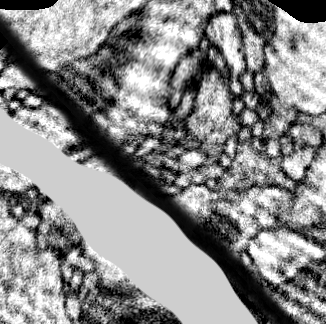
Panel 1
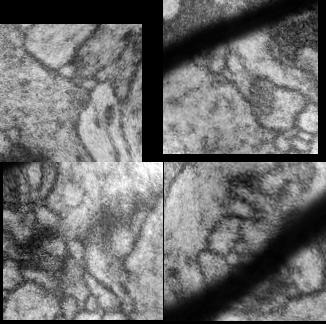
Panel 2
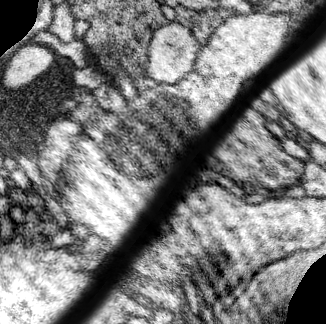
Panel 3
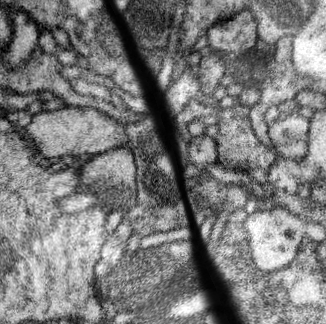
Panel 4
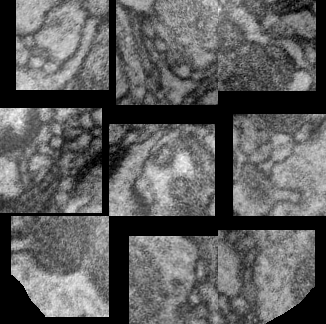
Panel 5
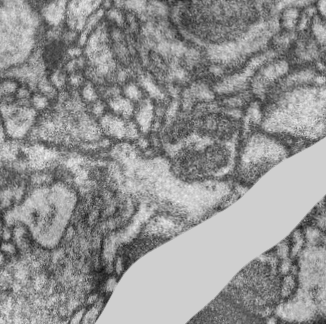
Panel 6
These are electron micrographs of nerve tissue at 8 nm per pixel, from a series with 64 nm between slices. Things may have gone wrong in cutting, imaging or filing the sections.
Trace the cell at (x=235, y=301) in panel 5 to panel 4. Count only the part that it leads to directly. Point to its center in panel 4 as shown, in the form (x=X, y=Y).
(x=20, y=120)

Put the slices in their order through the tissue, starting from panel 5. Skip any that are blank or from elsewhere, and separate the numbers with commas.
5, 4, 6, 1, 2, 3

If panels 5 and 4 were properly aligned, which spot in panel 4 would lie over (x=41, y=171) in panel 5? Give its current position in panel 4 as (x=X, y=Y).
(x=206, y=65)

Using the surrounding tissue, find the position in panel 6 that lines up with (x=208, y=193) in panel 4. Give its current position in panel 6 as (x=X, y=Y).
(x=118, y=165)

